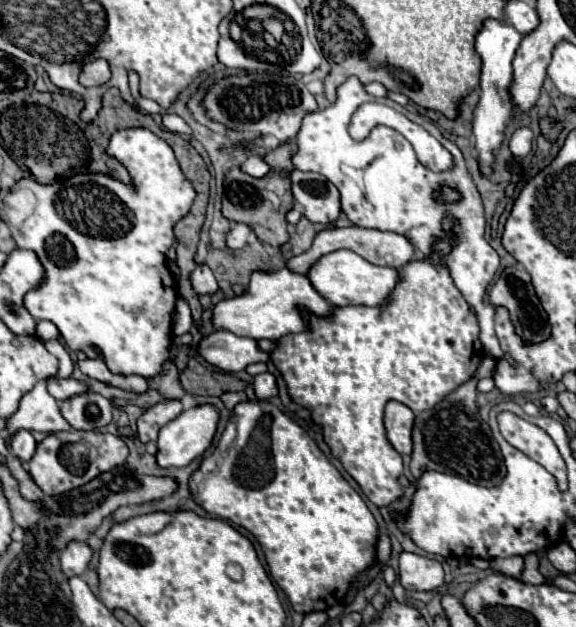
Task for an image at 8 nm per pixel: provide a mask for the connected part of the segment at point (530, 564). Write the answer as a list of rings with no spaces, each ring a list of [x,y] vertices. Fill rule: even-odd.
[[[535,553],[525,555],[525,571],[521,575],[521,581],[531,583],[531,585],[545,583],[545,577],[539,573],[539,555],[535,555]]]

